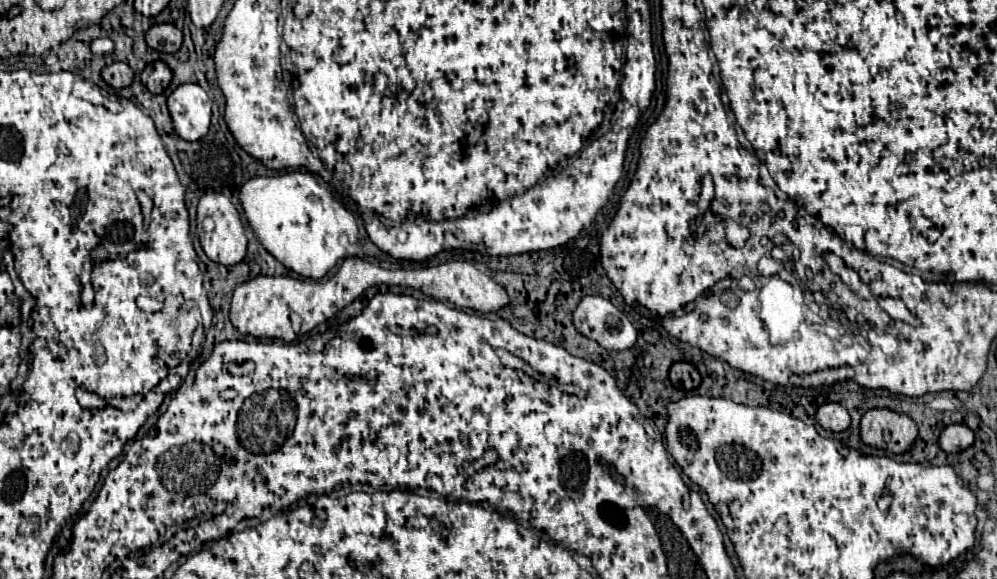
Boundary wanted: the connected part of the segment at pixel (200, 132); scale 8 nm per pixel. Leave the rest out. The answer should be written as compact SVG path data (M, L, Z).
M184 83L168 97L168 109L174 121L174 131L184 141L198 141L210 129L212 101L196 83Z

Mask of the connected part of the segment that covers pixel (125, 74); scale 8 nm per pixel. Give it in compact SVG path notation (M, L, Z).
M112 63L102 69L102 79L114 89L128 87L132 83L132 77L134 77L134 73L126 63Z

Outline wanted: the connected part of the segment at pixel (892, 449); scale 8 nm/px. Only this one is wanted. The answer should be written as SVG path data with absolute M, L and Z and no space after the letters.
M870 409L862 417L860 437L868 447L884 449L888 453L898 455L912 449L918 437L918 427L904 413L888 409Z

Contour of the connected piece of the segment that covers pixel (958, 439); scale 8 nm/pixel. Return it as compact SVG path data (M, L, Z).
M948 425L940 435L940 449L946 453L960 453L974 445L974 433L966 425Z

